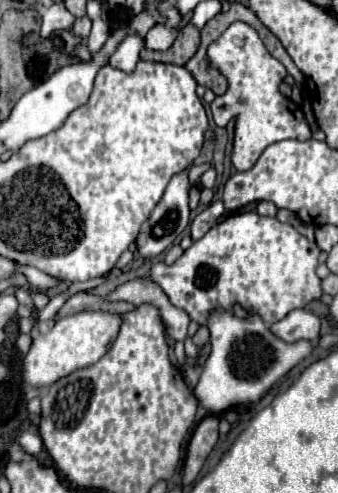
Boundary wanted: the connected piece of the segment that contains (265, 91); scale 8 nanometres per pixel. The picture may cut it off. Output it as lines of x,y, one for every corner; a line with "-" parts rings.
234,22
232,26
228,26
228,30
210,44
208,60
228,78
228,92
224,96
216,96
210,108
218,126
228,124
228,120
236,118
232,164
238,172
248,172
256,164
260,154
274,142
288,138
312,138
300,106
294,104
290,98
282,96
278,90
280,82
286,78
286,68
270,56
252,26
244,22

